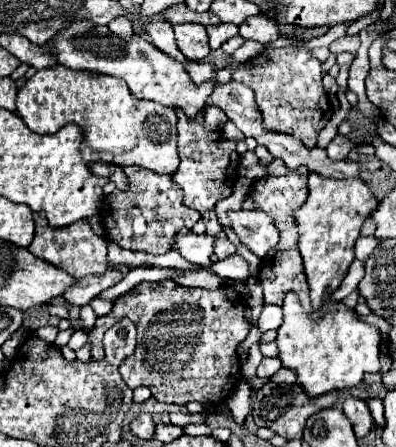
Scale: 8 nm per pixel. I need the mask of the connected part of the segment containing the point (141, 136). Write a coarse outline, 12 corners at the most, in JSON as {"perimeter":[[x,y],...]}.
{"perimeter":[[57,63],[17,93],[31,131],[87,133],[87,163],[179,167],[175,111]]}

